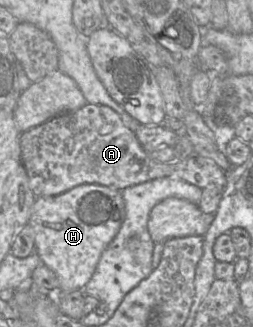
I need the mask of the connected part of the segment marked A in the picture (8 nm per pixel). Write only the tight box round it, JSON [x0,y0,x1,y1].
[20,103,227,197]

